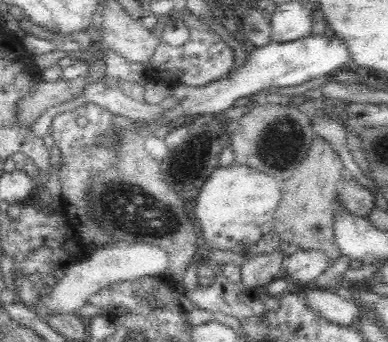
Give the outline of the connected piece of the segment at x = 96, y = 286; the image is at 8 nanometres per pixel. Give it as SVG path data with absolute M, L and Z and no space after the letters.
M113 242L108 247L94 249L88 257L76 261L66 267L64 277L58 281L54 289L42 296L36 304L35 314L46 322L48 315L60 313L74 313L84 304L89 297L103 287L116 282L135 280L144 276L159 276L169 267L168 254L164 249L151 243L125 243Z

